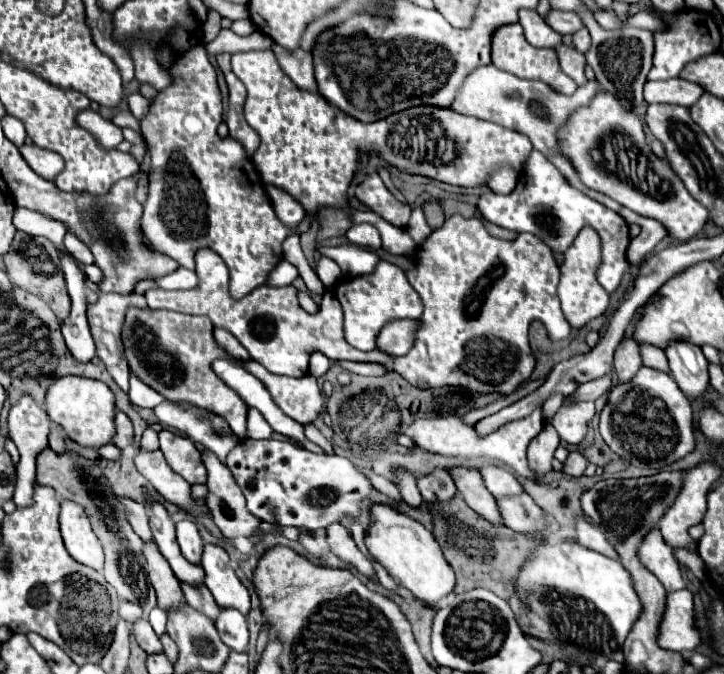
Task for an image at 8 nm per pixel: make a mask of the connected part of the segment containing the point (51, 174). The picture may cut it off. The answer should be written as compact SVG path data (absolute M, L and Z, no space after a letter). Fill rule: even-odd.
M33 144L21 146L21 156L25 158L25 162L31 166L31 170L35 174L39 174L41 178L45 178L49 182L53 182L57 178L57 174L65 168L65 162L59 154L43 150Z

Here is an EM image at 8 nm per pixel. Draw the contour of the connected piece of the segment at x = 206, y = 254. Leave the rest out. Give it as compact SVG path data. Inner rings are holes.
M201 248L195 254L195 274L199 284L190 290L163 290L160 288L147 290L145 298L149 308L153 310L175 310L189 316L207 316L215 328L229 330L251 354L253 360L263 364L273 374L285 376L305 376L309 354L315 350L325 352L333 360L355 360L355 362L381 362L387 364L393 360L391 354L375 348L371 352L355 350L343 338L343 312L339 302L327 292L323 296L323 308L317 314L307 314L305 310L289 310L289 304L295 304L297 290L285 288L269 288L259 286L251 294L241 300L233 300L227 290L229 270L209 248ZM253 296L253 298L251 298ZM293 298L293 300L289 300Z

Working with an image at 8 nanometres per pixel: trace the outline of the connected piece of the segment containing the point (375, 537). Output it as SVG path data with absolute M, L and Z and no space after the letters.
M373 506L371 526L365 532L365 546L371 558L381 564L401 588L409 590L425 606L437 608L441 598L455 592L455 570L445 560L435 536L413 518L399 514L389 506Z

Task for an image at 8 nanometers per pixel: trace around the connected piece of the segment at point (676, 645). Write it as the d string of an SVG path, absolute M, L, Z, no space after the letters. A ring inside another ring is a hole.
M691 590L667 594L667 610L663 614L659 646L673 652L693 652L703 644L701 632L695 626L695 604Z

